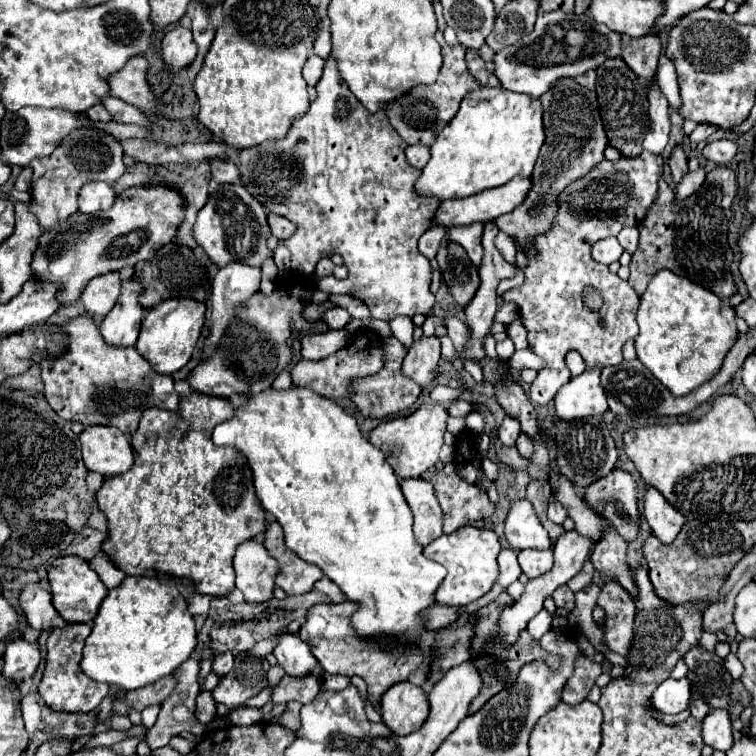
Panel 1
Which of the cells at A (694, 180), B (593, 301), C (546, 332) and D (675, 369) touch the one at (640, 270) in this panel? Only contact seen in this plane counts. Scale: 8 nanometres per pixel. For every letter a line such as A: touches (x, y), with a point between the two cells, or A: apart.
A: touches (690, 195)
B: apart
C: touches (652, 203)
D: touches (686, 278)

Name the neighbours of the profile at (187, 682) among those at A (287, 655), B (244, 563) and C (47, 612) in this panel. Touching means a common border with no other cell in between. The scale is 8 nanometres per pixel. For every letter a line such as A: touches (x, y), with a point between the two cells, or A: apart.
A: apart
B: apart
C: apart

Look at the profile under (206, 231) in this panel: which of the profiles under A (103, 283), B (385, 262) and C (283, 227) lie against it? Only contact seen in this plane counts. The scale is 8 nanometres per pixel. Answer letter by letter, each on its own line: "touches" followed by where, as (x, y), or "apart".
A: apart
B: touches (255, 196)
C: touches (268, 224)

